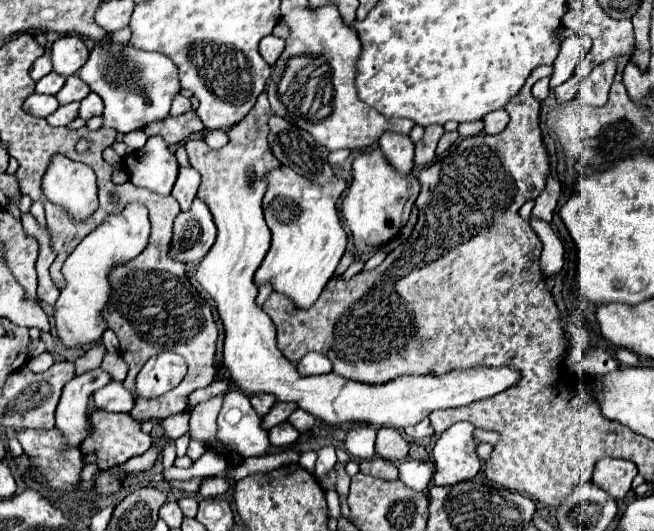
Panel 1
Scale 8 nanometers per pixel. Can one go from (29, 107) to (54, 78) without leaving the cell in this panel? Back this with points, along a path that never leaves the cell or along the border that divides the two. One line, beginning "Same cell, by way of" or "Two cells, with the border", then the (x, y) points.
Two cells, with the border (35, 92), (39, 94), (48, 94), (56, 96)

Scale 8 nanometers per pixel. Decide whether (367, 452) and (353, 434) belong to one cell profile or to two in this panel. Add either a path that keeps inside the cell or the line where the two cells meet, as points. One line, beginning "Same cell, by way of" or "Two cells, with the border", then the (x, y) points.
Same cell, by way of (358, 443)

